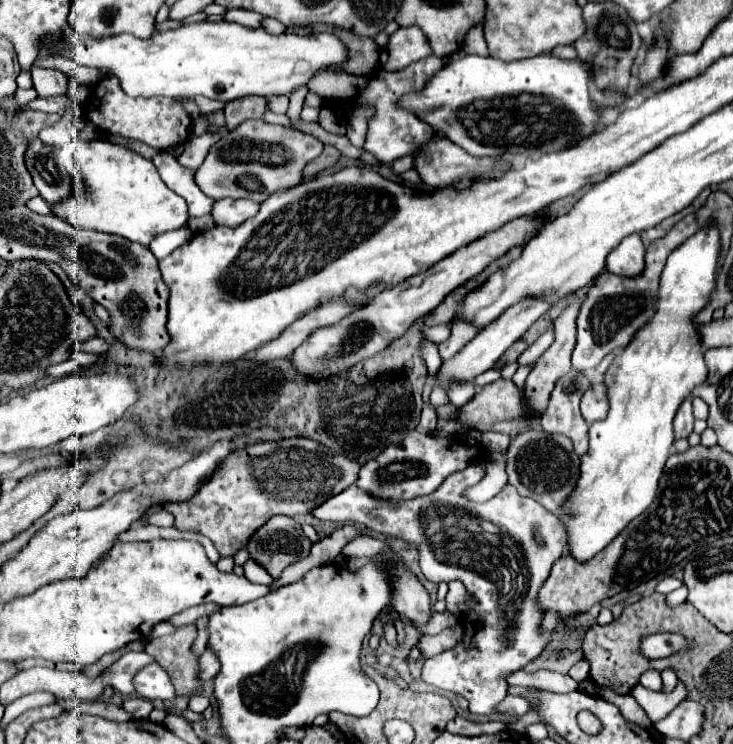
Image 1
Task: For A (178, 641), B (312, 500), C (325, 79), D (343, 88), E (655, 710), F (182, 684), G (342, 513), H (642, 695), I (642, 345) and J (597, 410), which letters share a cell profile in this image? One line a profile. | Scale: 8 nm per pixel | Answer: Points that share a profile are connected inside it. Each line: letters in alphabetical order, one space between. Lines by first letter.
A F
B
C D
E H
G
I
J

